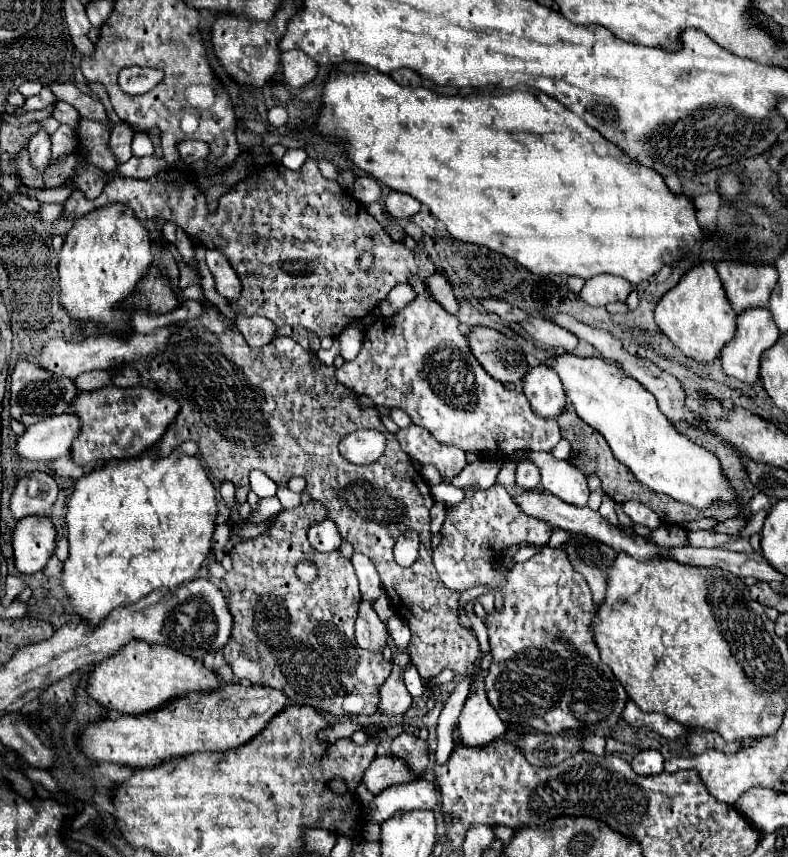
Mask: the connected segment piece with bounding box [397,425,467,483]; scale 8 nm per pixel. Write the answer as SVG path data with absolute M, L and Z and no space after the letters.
M419 425L399 429L397 441L401 443L401 449L405 449L405 453L421 465L435 465L445 477L445 483L451 483L451 479L467 465L465 453L461 449L433 441L433 437L429 437L429 431L421 429Z

